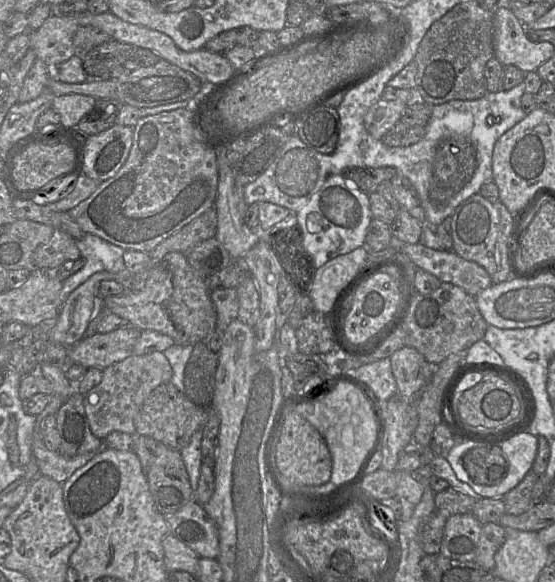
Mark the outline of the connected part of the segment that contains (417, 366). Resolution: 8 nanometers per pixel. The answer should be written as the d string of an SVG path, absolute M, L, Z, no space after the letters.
M404 346L391 356L391 369L400 398L414 399L430 381L436 365L428 362L416 349Z

